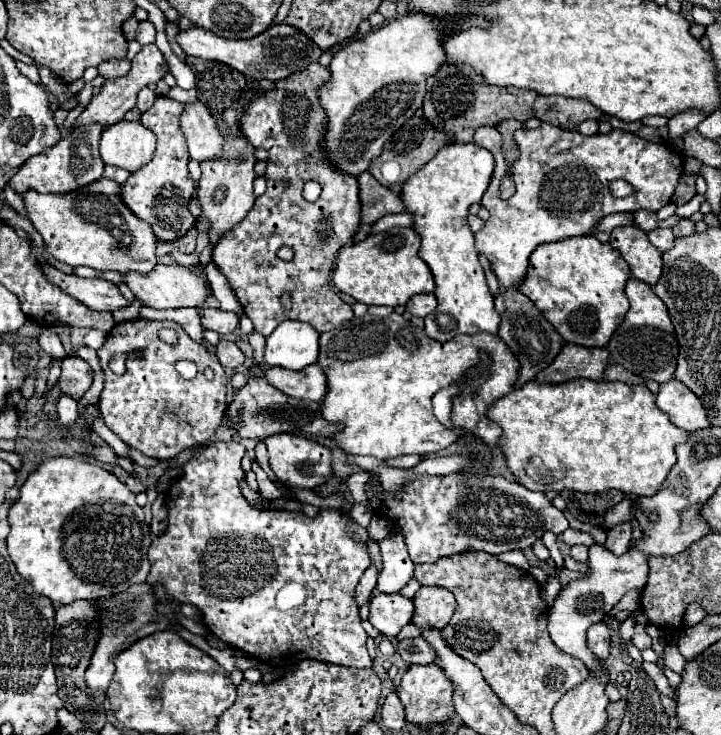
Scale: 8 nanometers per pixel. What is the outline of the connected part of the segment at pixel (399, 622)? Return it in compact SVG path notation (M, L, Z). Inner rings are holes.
M377 594L369 606L369 622L385 636L397 636L411 622L413 602L401 594Z

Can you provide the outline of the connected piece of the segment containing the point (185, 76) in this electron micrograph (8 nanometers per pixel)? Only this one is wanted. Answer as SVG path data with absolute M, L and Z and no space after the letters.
M161 34L161 44L157 44L157 48L167 56L167 66L169 66L169 72L175 76L177 86L183 88L183 90L193 88L193 72L191 72L191 68L171 50L165 34Z

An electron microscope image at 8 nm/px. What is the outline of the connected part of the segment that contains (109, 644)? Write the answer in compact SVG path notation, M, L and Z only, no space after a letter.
M149 582L135 584L135 586L127 588L125 592L109 596L107 600L97 600L93 604L99 606L99 624L101 626L99 626L97 646L91 656L91 664L85 672L85 680L87 680L89 688L93 688L93 690L107 690L107 686L113 678L113 672L115 672L113 658L117 654L121 654L123 650L127 650L139 638L145 638L157 630L167 630L167 628L171 628L171 624L167 624L167 620L159 620L159 616L155 616L155 590Z

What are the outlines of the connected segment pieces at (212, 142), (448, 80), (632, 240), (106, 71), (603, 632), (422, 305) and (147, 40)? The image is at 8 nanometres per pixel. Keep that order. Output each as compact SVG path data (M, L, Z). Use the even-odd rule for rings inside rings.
M201 102L185 104L181 112L181 132L187 140L191 160L211 160L221 154L223 136L217 130L217 124L211 112Z
M441 66L437 74L433 74L427 80L427 94L425 94L425 118L439 130L447 132L449 136L455 136L457 142L471 142L473 134L481 126L495 126L501 120L515 118L519 122L525 122L533 118L533 102L537 98L537 92L531 90L519 90L519 88L499 88L491 86L475 72L473 68L463 66Z
M619 226L611 232L611 246L621 252L623 260L629 264L631 276L647 284L655 284L661 276L661 252L649 242L647 234L637 226Z
M109 60L109 62L105 62L105 64L101 64L97 70L99 70L99 74L105 78L105 80L115 80L115 78L121 78L121 76L125 76L127 72L129 72L129 68L131 68L131 62L129 60Z
M599 622L599 624L593 624L589 630L587 630L587 646L591 648L591 652L599 658L599 660L605 660L609 656L609 646L611 646L611 632L609 628Z
M417 294L417 296L413 296L407 302L407 310L413 316L421 316L421 318L425 318L427 314L431 314L435 310L435 306L437 306L435 294Z
M145 20L145 22L139 22L139 28L137 28L137 42L141 44L141 46L145 46L148 44L153 44L155 42L155 26L149 22L149 20Z

